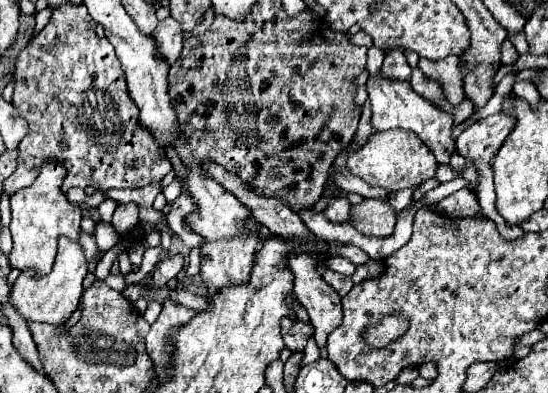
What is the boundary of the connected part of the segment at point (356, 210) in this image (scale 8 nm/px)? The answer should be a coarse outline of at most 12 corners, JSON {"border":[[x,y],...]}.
{"border":[[367,197],[351,207],[353,227],[371,237],[389,237],[397,211]]}

